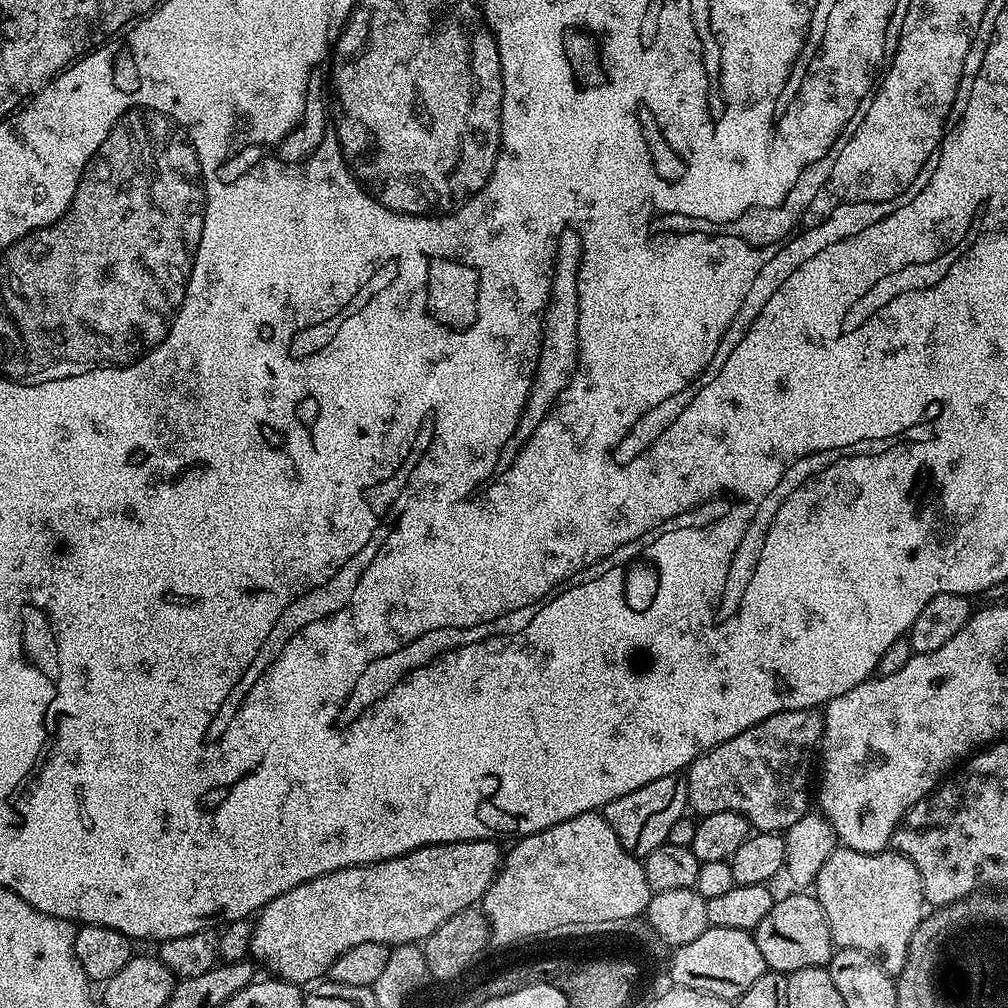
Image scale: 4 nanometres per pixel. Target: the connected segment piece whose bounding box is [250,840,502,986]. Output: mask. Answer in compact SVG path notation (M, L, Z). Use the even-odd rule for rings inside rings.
M496 840L431 844L398 858L377 864L359 864L357 868L343 868L314 878L260 909L252 925L251 959L261 960L273 977L287 984L305 986L327 977L330 966L334 966L336 959L346 954L350 946L362 946L362 942L382 942L389 946L423 942L446 922L446 918L483 901L502 863L502 848L500 852L498 845Z

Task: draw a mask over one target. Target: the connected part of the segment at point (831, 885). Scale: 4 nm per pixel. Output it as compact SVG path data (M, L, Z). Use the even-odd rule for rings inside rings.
M836 846L827 858L814 883L816 901L826 914L826 922L830 926L832 943L836 948L853 948L876 957L880 965L897 977L906 962L906 954L911 946L914 930L926 915L926 901L922 890L922 878L905 856L895 850L883 852L859 852L853 848Z

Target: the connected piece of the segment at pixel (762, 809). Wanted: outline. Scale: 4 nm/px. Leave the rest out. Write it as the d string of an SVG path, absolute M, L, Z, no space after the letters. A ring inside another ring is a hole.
M820 708L786 710L785 712L774 714L762 722L750 726L746 730L742 730L742 734L738 734L734 738L730 738L718 746L714 746L709 752L703 752L695 762L688 765L686 769L686 779L688 782L688 808L700 818L709 816L710 814L718 814L719 812L737 812L747 818L749 825L751 825L756 832L786 833L788 828L794 826L799 819L802 819L803 816L810 812L810 806L808 806L808 775L810 775L811 772L813 775L814 764L812 768L812 755L817 755L820 747L820 739L822 737L824 737L824 713Z

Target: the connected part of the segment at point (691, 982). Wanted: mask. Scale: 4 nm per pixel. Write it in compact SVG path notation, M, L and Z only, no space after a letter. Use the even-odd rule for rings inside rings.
M709 926L694 942L686 942L681 948L675 949L672 956L672 981L677 988L689 988L695 992L704 992L708 996L716 996L719 1000L735 1002L762 974L766 965L762 958L762 950L758 950L758 942L752 932L746 930L730 930L729 928L713 928Z

